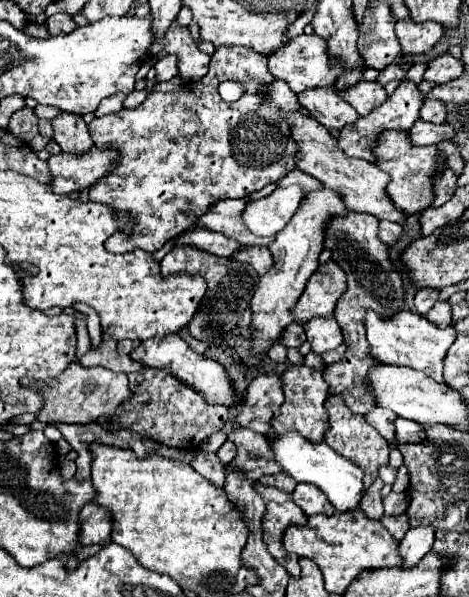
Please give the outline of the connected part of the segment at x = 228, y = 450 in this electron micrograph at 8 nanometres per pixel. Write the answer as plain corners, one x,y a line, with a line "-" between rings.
225,441
223,445
221,445
221,449
217,451
217,455
219,455
219,459
227,465
227,463
231,463
233,459
235,459
235,455
237,455
237,447
235,447
235,443
233,441

